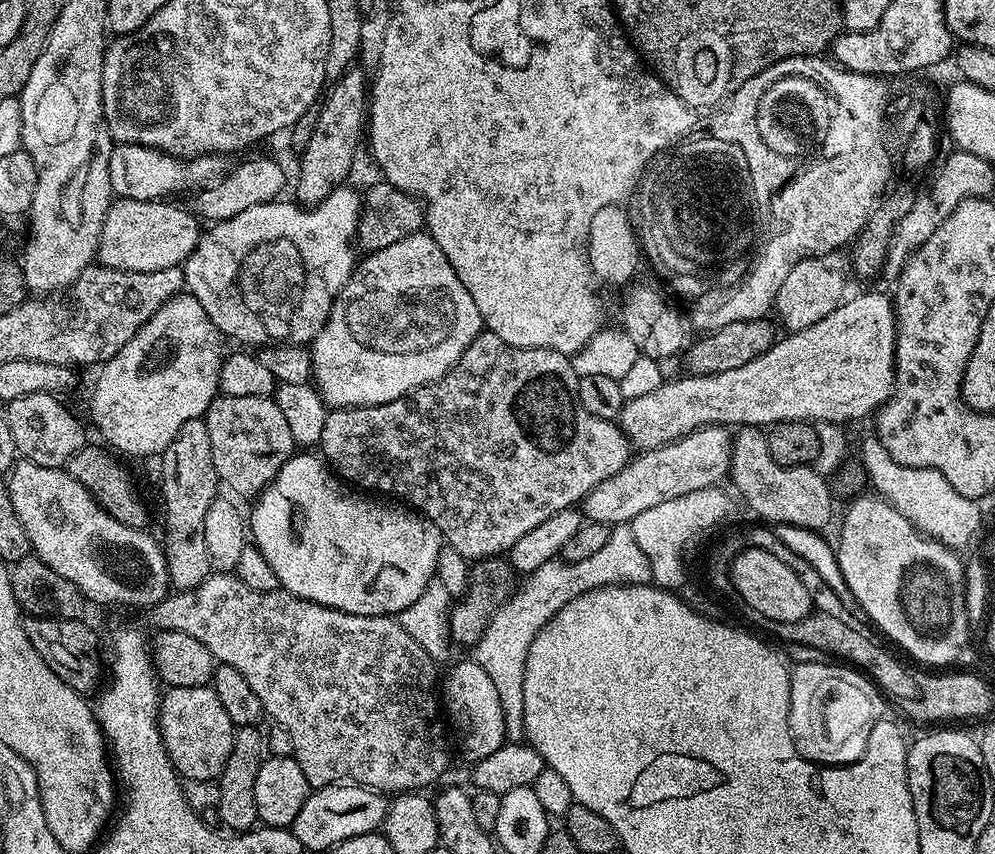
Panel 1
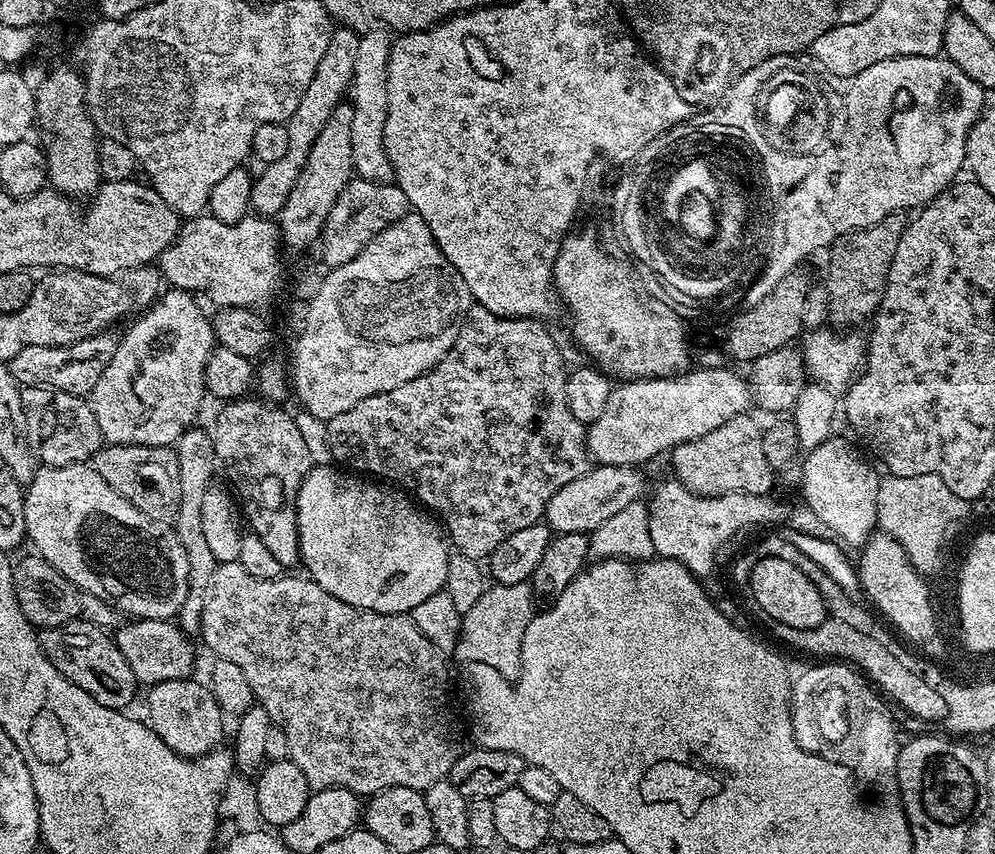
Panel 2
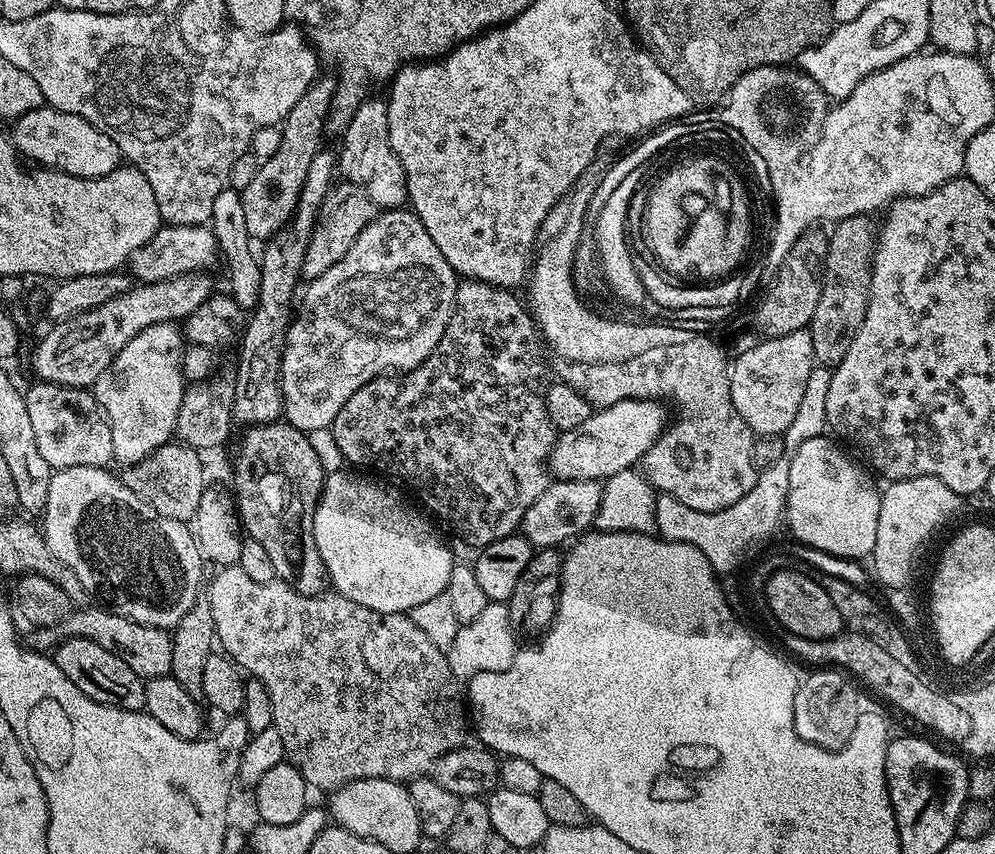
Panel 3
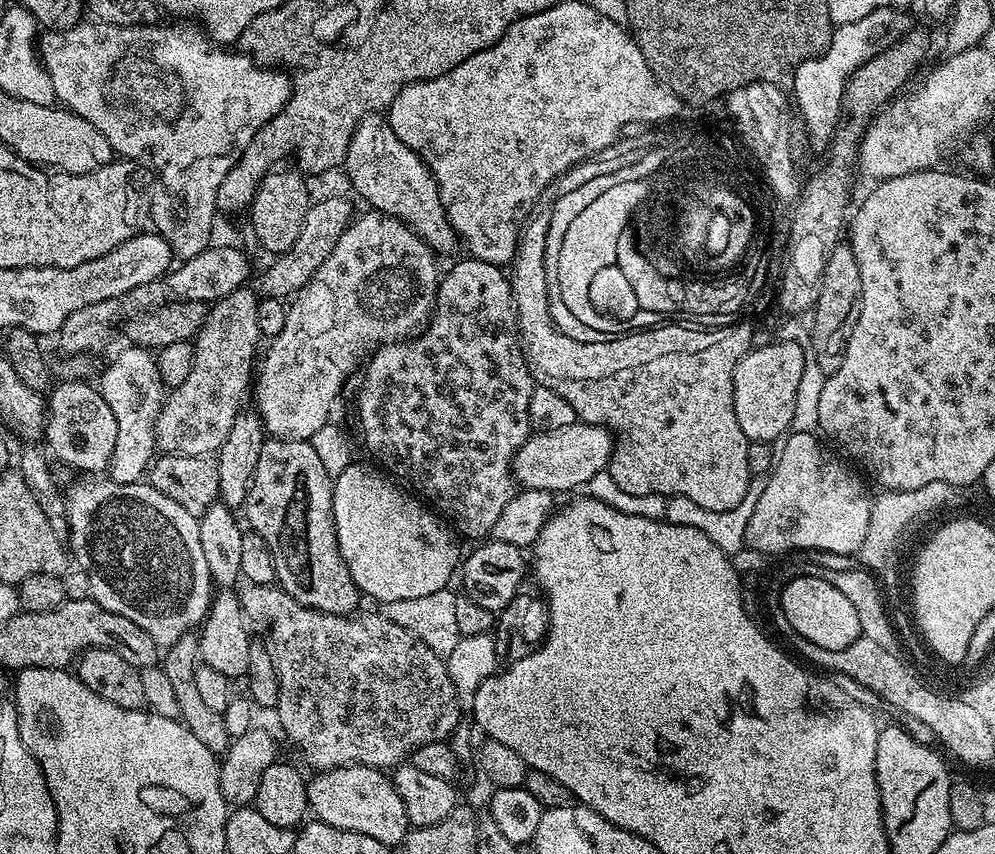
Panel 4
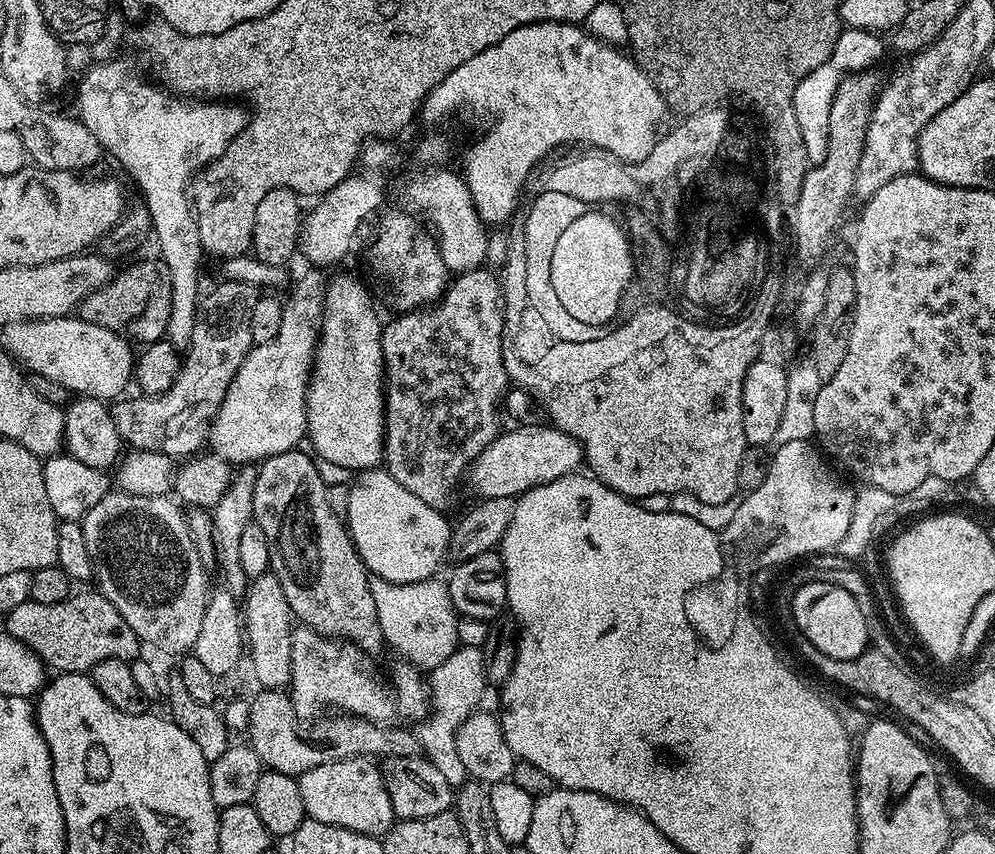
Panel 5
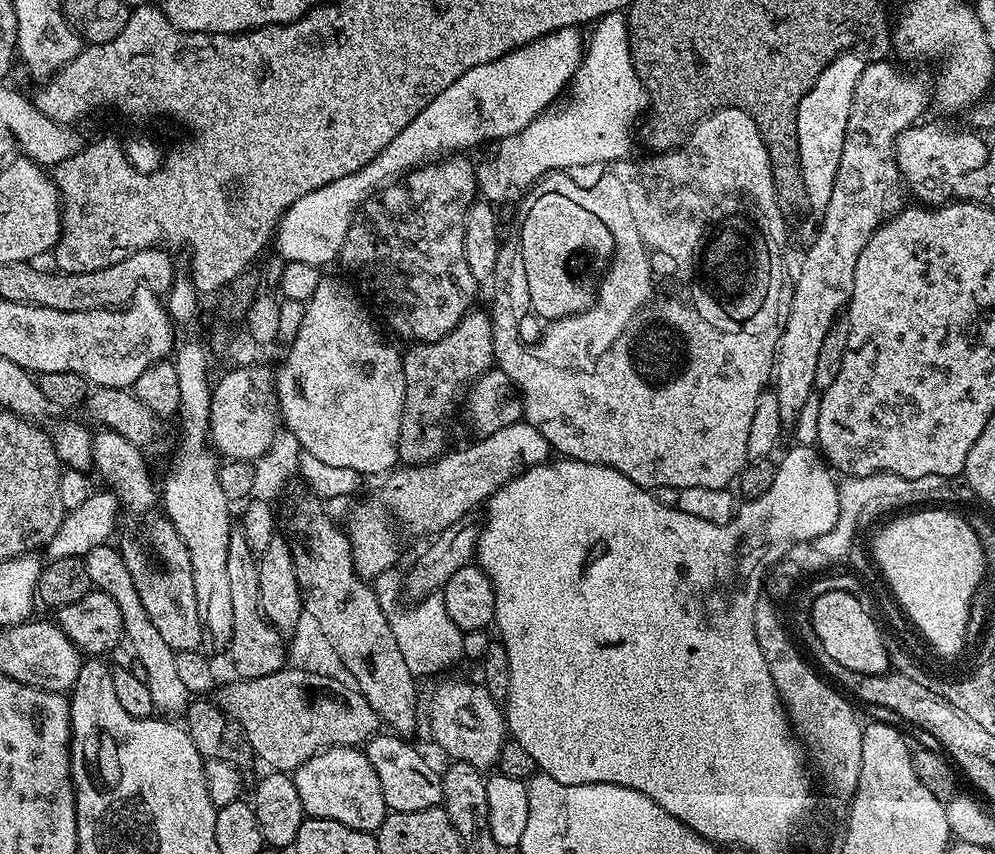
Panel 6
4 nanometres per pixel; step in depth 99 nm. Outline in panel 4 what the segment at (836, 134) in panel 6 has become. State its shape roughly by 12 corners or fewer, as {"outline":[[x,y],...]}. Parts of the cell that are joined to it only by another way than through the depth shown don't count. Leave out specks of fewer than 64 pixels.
{"outline":[[883,8],[846,22],[821,56],[796,67],[790,92],[807,139],[829,143],[848,77],[891,32],[913,27]]}

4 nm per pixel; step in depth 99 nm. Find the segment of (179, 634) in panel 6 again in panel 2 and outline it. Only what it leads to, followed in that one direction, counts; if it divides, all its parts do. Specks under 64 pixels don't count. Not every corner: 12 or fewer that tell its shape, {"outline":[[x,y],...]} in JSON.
{"outline":[[91,463],[37,467],[24,531],[80,592],[179,617],[175,527]]}

